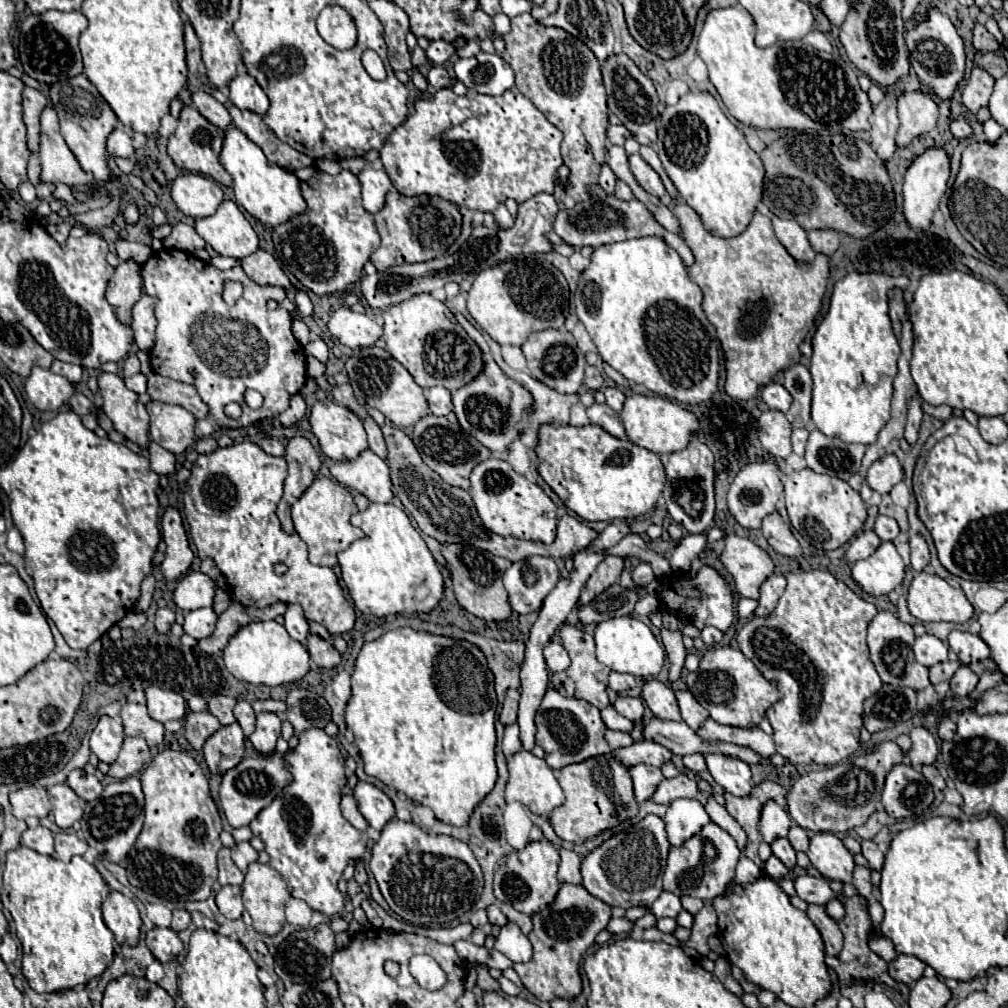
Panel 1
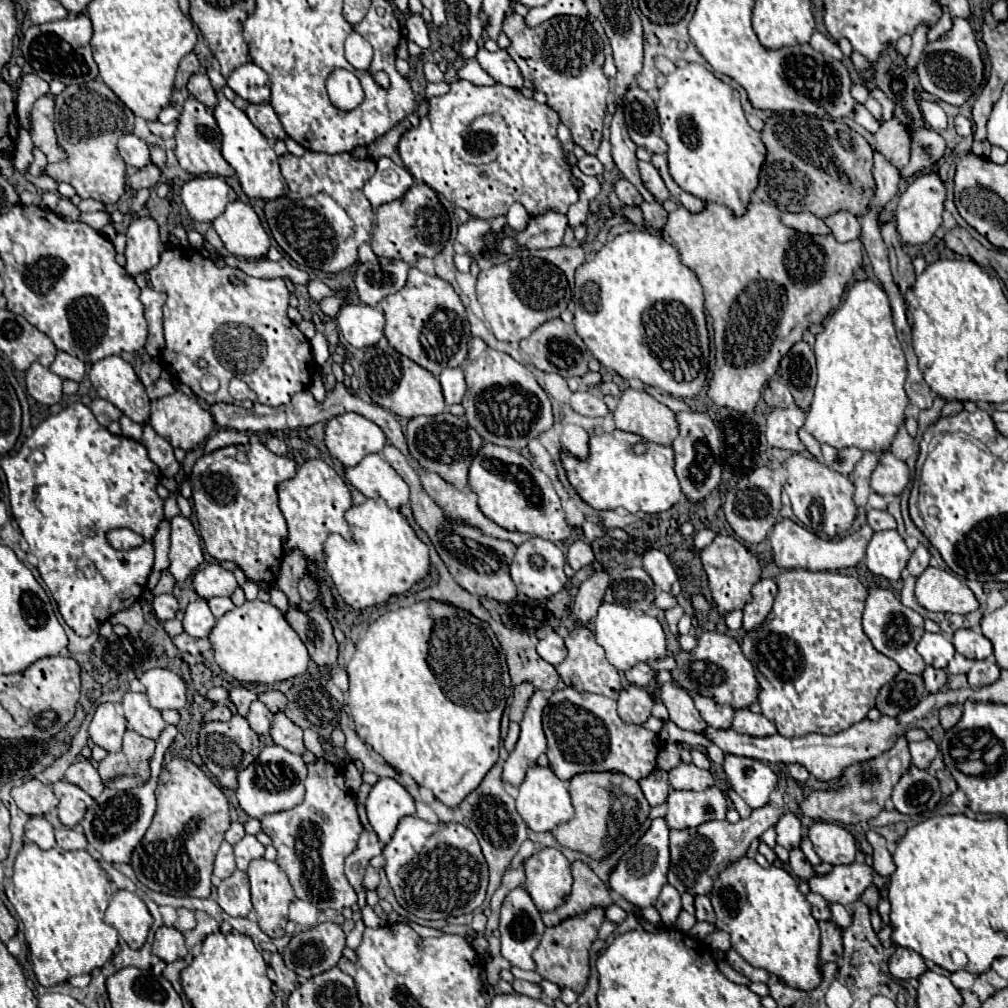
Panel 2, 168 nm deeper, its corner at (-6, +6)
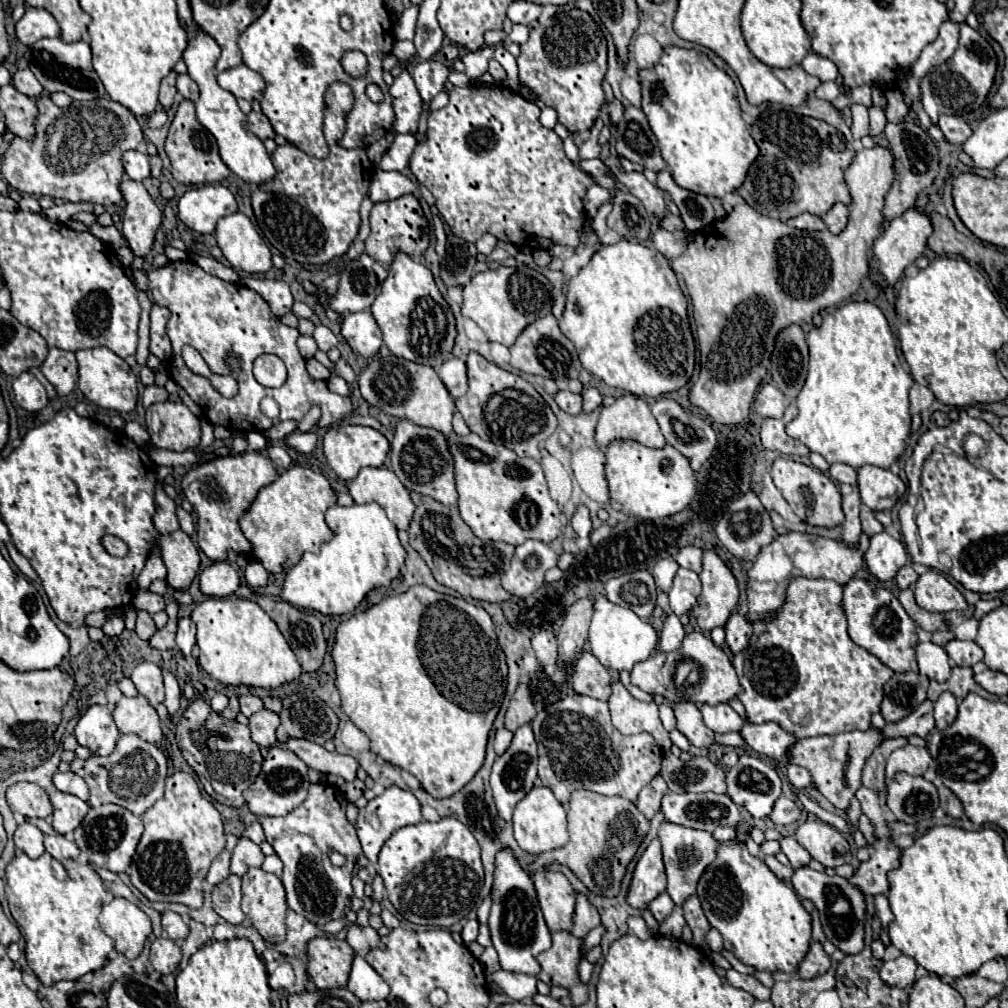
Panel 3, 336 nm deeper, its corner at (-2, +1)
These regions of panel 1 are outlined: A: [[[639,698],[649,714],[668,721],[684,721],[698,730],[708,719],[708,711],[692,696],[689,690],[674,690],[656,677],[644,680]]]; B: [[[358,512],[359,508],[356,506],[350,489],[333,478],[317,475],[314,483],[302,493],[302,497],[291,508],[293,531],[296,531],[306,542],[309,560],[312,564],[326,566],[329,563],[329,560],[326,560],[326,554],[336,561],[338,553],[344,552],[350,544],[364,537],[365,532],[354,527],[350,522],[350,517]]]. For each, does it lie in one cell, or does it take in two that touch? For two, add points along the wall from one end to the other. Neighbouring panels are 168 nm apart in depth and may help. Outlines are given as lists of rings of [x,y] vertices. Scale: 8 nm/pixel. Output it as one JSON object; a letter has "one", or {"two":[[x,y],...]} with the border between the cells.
{"A":{"two":[[675,692],[674,695],[681,720]]},"B":"one"}

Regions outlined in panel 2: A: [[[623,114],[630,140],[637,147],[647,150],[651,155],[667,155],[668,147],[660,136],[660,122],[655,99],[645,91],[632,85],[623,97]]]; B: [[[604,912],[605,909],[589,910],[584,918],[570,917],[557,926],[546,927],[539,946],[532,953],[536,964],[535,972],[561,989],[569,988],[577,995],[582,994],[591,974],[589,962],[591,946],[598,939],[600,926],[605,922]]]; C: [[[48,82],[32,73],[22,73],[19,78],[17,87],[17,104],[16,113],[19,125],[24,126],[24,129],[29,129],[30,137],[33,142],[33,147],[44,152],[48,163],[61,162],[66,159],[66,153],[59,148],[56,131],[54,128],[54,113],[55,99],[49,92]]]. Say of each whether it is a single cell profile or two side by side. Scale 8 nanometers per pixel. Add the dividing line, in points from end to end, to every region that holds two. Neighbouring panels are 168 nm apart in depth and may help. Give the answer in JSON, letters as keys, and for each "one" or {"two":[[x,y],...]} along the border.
{"A":"one","B":"one","C":{"two":[[49,94],[42,95],[31,106],[30,129]]}}

